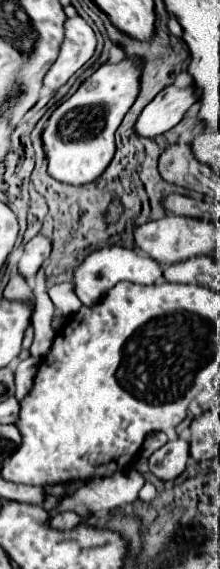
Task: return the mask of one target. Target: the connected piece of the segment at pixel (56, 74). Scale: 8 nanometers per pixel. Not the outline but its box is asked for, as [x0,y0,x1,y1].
[45,17,97,89]

